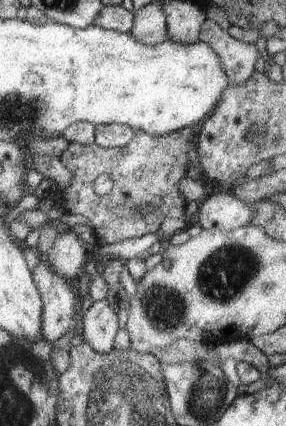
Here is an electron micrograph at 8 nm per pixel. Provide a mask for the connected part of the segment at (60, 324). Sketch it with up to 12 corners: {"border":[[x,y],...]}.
{"border":[[45,258],[33,271],[45,301],[43,336],[80,330],[77,294]]}

